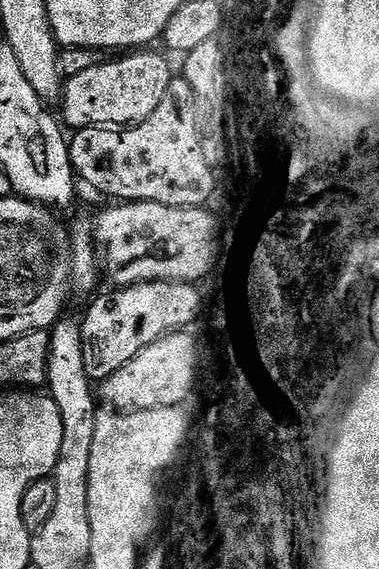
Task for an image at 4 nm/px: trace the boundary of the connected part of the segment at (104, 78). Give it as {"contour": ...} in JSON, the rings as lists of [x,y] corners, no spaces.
{"contour":[[[132,52],[117,57],[120,58],[117,62],[104,60],[100,65],[86,68],[86,72],[78,72],[78,76],[67,79],[62,86],[63,125],[72,126],[73,131],[88,126],[131,128],[146,120],[146,116],[162,104],[162,96],[166,96],[174,77],[172,66],[163,58],[163,53],[148,53],[152,52]]]}

